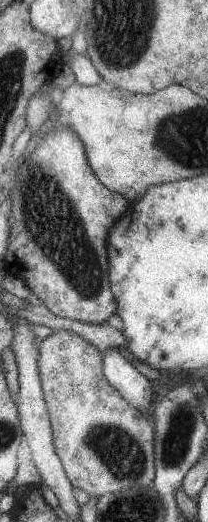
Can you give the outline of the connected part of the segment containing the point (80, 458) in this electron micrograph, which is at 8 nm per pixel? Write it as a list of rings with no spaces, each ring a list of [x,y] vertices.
[[[53,330],[50,336],[38,341],[37,366],[55,454],[71,486],[97,498],[102,494],[151,485],[155,477],[152,427],[146,421],[145,413],[130,407],[103,376],[103,364],[96,348],[74,332]]]

